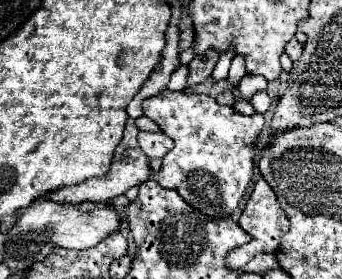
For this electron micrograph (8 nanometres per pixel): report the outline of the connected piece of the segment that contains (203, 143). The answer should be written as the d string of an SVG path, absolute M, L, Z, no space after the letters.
M161 92L143 100L143 114L151 118L161 132L175 140L175 146L163 158L161 170L155 174L163 188L179 192L179 196L211 220L231 216L245 196L253 178L253 146L263 130L261 114L243 116L231 106L221 106L215 98L189 92Z

